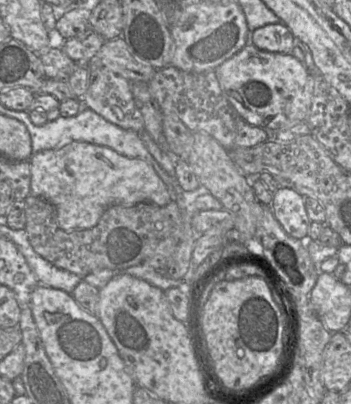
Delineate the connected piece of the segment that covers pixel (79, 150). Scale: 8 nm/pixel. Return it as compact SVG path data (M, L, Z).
M74 141L61 148L34 153L29 163L30 195L38 196L55 207L57 224L64 231L93 228L111 205L129 207L152 203L165 206L172 201L170 190L150 164L123 156L106 146Z

